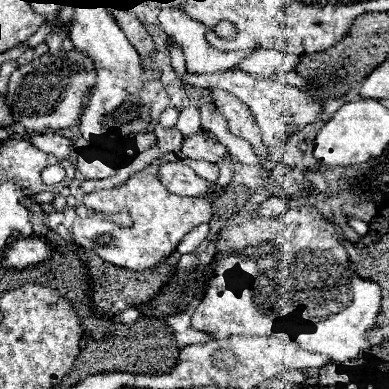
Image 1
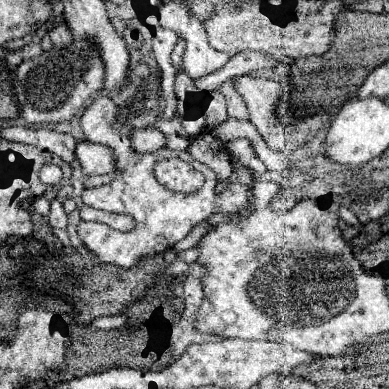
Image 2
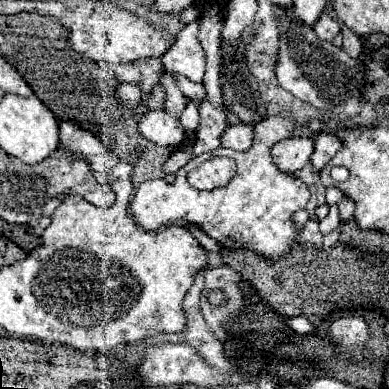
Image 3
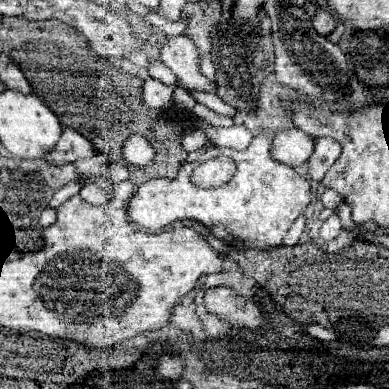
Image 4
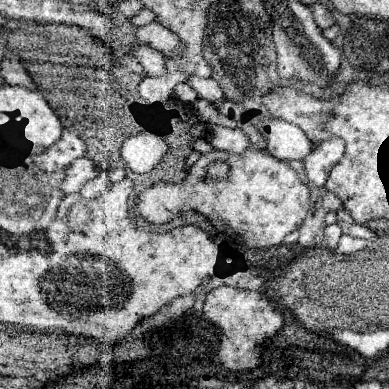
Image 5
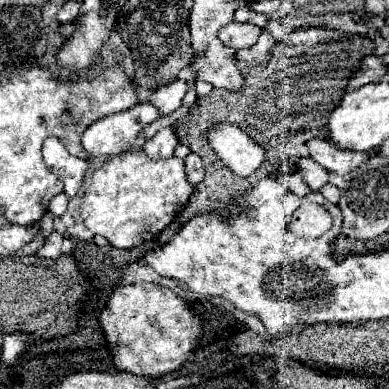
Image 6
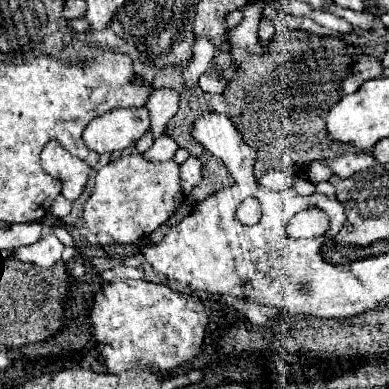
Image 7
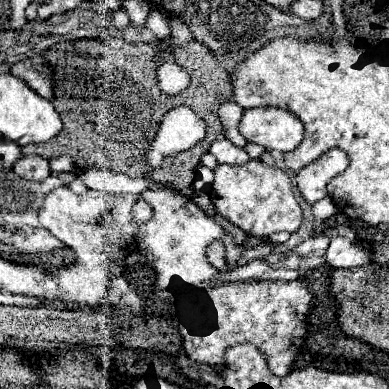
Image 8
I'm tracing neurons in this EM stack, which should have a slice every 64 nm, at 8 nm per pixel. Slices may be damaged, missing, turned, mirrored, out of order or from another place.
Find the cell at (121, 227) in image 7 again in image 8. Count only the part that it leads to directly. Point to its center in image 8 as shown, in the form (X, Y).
(256, 198)

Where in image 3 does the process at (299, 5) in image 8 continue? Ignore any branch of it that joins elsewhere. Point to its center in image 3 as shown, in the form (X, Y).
(325, 28)

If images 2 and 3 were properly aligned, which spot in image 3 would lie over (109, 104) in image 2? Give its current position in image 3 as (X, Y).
(279, 104)

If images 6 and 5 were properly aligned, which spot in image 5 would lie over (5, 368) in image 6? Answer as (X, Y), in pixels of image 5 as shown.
(383, 368)

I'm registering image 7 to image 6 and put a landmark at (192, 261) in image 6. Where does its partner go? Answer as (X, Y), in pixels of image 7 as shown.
(192, 261)

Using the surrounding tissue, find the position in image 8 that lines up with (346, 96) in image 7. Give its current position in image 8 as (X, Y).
(42, 96)

